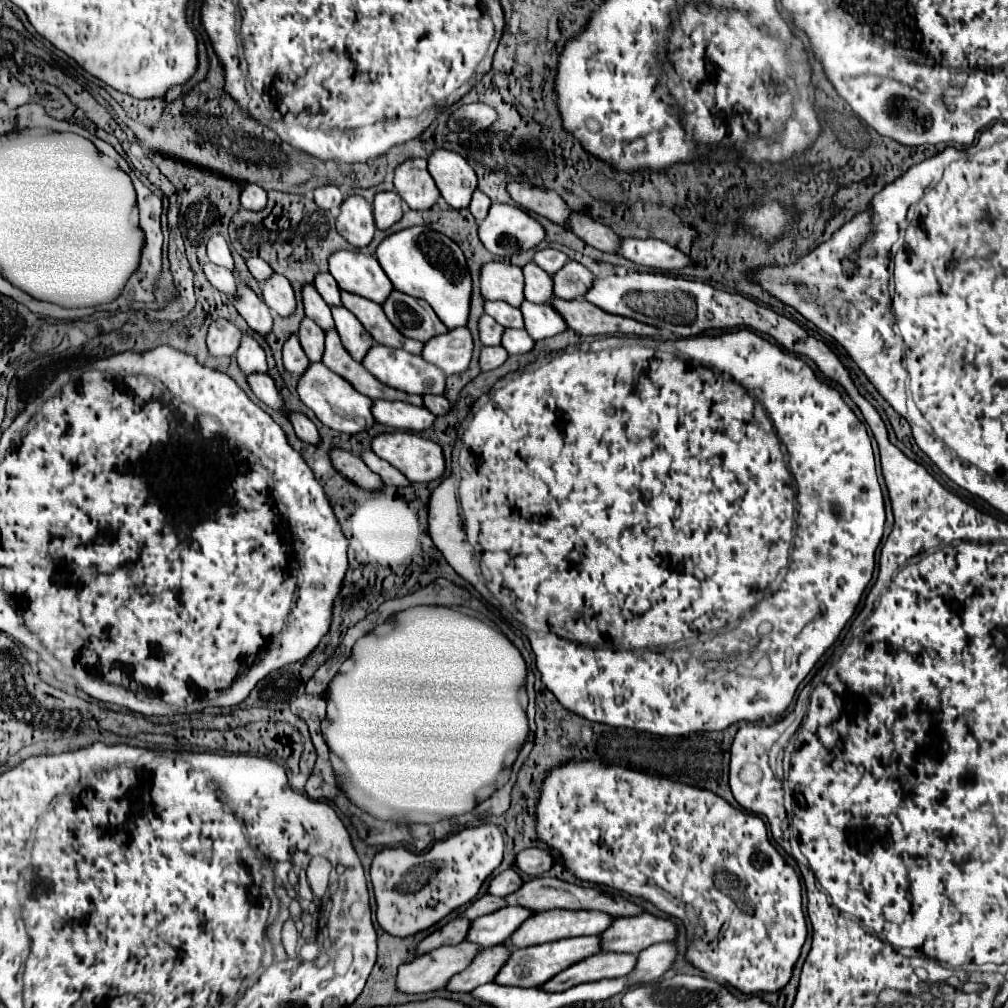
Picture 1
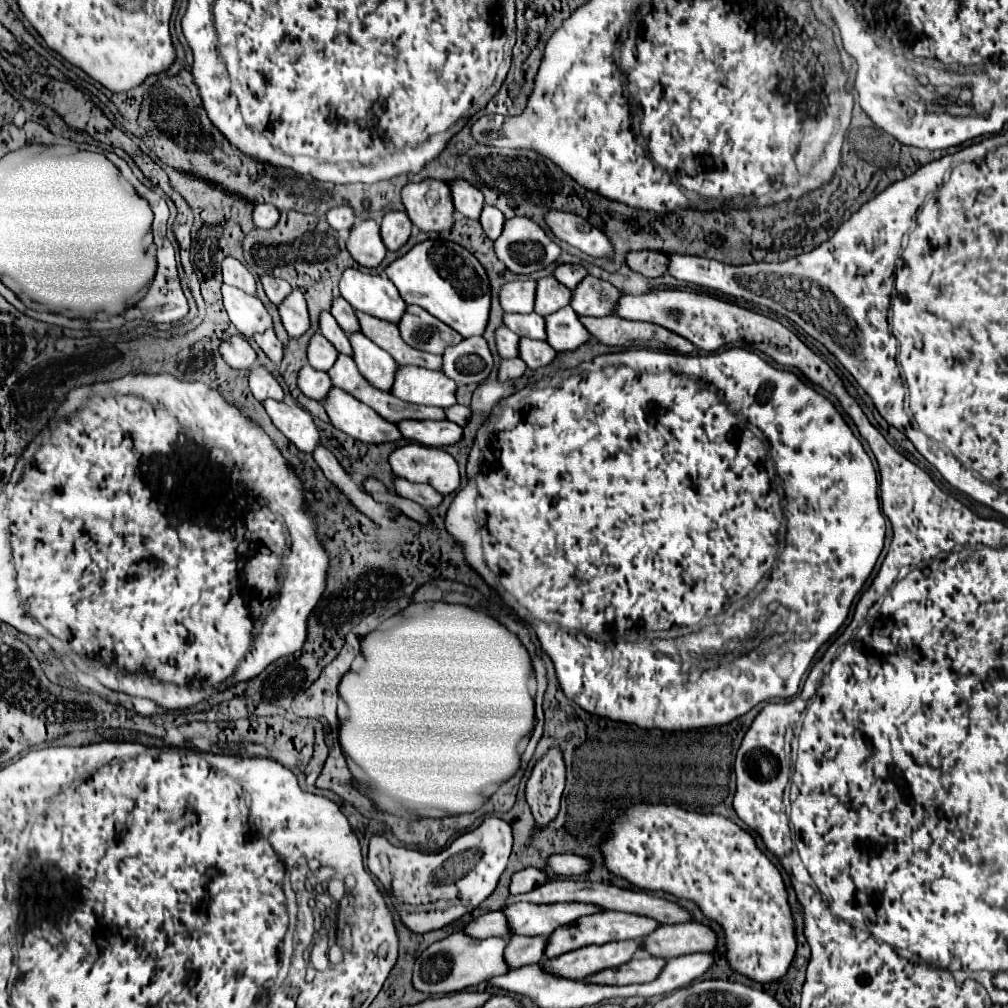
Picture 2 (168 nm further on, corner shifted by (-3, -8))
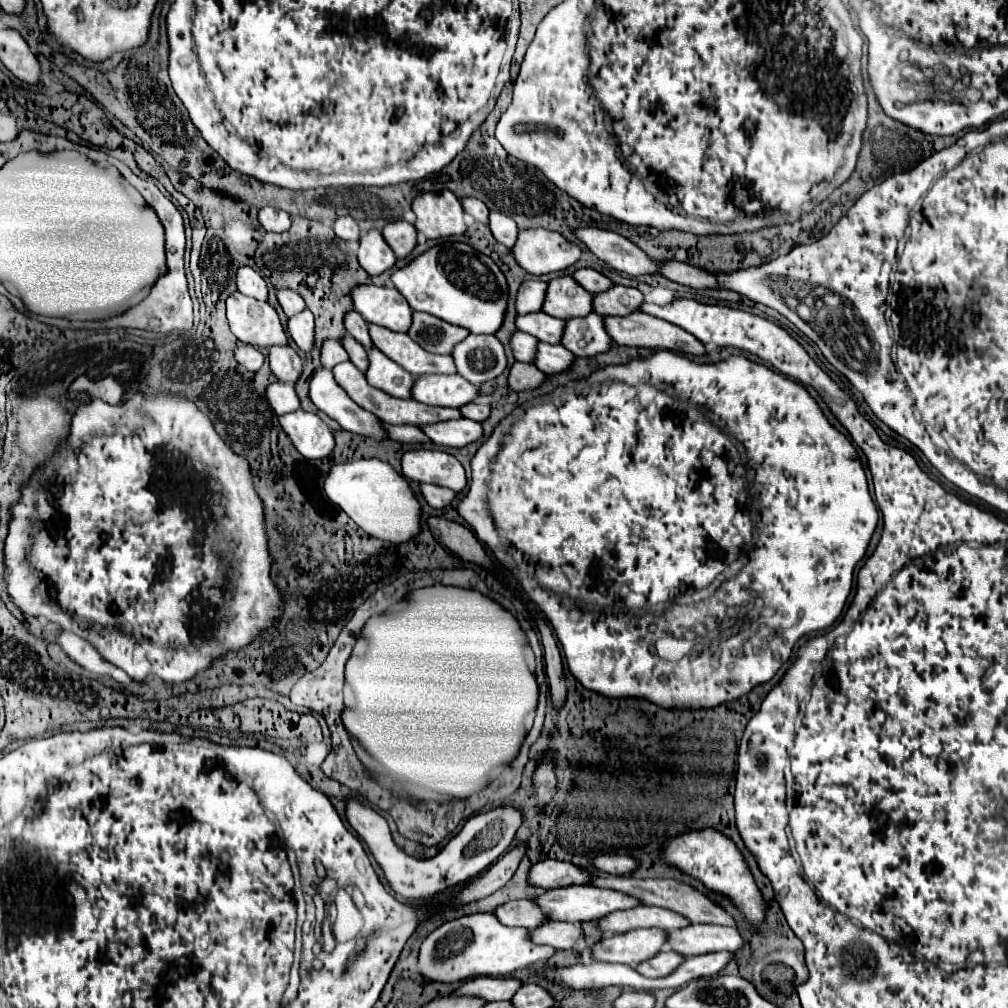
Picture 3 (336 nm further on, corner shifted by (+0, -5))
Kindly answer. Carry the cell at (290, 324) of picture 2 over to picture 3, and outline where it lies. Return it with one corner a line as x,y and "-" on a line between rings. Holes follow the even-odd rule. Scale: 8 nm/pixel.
303,310
301,314
289,318
289,334
295,340
295,344
303,352
311,352
315,344
315,326
313,326
313,314
309,310

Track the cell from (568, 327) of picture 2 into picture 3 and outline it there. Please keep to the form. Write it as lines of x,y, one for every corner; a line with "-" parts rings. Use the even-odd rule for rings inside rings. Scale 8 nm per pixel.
591,312
585,318
567,320
561,344
581,358
593,358
615,344
605,330
605,316

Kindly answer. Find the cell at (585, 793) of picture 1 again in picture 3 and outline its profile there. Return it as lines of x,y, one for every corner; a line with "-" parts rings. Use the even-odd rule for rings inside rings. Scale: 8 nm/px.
711,828
693,830
689,834
679,834
677,838
671,838
667,842
663,860
677,866
679,870
691,874
693,878
701,880
709,890
727,894
735,902
735,906
749,918
753,928
761,928
761,924
765,922
765,900
763,900
749,868
745,866
741,852
727,836
723,836

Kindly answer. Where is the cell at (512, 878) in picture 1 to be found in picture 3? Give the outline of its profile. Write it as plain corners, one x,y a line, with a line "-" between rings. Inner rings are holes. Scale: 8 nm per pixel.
559,860
537,862
529,872
529,882
545,890
565,888
573,884
589,884
589,878
591,874
587,870
571,862
559,862

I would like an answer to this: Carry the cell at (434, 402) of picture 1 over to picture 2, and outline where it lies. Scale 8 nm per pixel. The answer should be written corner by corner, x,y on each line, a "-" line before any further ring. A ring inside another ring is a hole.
452,405
452,407
444,409
444,413
446,413
446,419
454,421
456,425
466,425
468,417
470,417
470,409
462,407
462,405

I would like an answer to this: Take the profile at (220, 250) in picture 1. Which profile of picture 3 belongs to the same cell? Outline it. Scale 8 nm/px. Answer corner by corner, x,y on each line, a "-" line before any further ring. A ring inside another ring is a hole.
241,266
239,268
239,272
237,272
237,288
239,288
241,294
253,296
253,298
263,300
263,302
269,296
265,278
259,272
255,272
253,268
249,268
249,266

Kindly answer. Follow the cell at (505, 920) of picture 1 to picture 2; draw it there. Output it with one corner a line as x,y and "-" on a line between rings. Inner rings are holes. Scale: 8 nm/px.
516,903
504,909
508,917
508,929
514,935
550,935
552,929
568,925
578,917
592,915
602,911
596,905
580,903
554,903
554,905
534,905
534,903

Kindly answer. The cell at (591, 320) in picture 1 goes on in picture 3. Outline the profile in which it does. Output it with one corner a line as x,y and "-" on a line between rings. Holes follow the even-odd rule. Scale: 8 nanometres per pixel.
635,312
623,318
605,318
605,326
607,332
611,334
611,338
621,344
621,346
637,346
637,348
651,348
651,350
671,350
671,352
681,352
681,354
691,354
691,356
703,356
705,354
705,346
701,342
697,342
697,338
693,338
693,334
681,330
679,326
673,326
671,322
659,320
651,314
645,312

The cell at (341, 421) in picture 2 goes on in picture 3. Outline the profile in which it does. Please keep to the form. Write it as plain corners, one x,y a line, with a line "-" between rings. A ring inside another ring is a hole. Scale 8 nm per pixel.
385,424
385,430
389,430
389,438
397,440
397,442
405,442
405,444
417,444
417,442
431,442
423,430
419,430
417,426
391,426

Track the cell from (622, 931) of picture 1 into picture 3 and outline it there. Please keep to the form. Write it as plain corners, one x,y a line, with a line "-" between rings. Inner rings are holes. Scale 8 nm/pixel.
691,924
687,928
669,932
667,948
683,956
699,956
709,952
737,952
745,940
735,928
711,926
711,924

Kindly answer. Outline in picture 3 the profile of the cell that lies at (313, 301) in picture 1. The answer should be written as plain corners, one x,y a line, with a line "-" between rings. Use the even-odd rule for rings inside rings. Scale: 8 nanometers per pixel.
345,336
345,338
343,338
343,346
345,346
345,350
349,350
351,362
353,362
361,372
365,372
367,366
369,366
367,350
363,350
363,346
361,346
355,338
351,338
351,336

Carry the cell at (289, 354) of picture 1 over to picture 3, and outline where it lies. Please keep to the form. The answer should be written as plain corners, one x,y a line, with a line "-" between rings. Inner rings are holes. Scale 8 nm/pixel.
321,368
311,378
309,396
313,404
325,412
329,418
341,424
343,430
349,430
359,436
367,436
373,440
387,440
387,432
383,428
383,422
375,418
369,410
357,406
347,392
335,382
333,372
327,368

